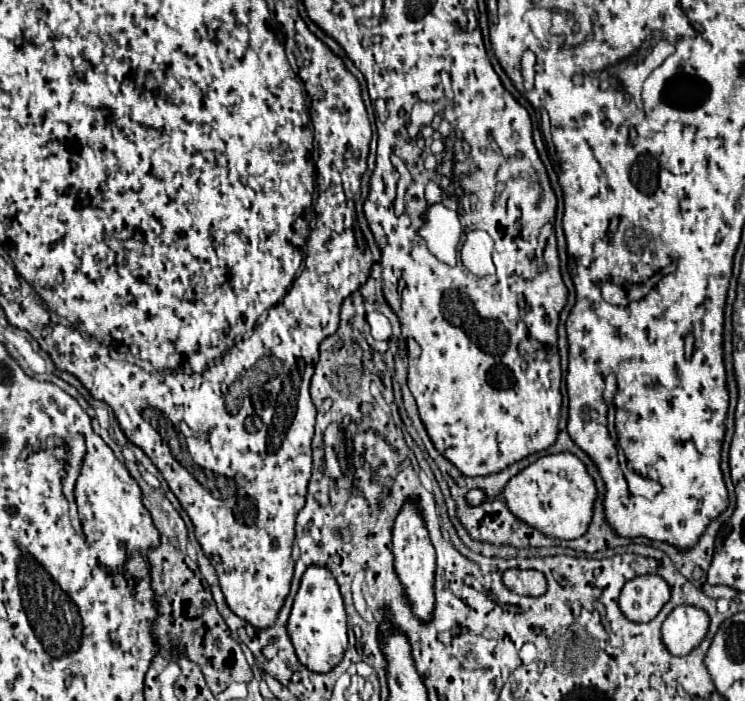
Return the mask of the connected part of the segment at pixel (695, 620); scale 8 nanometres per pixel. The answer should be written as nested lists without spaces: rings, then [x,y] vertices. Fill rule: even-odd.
[[[690,604],[676,606],[662,624],[662,642],[666,650],[674,656],[690,654],[706,636],[708,622],[704,610]]]

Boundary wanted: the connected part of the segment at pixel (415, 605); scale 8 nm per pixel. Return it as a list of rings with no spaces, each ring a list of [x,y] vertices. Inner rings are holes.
[[[408,502],[402,512],[396,518],[394,524],[394,538],[392,538],[392,554],[394,554],[394,570],[398,574],[398,580],[404,588],[404,596],[412,608],[412,614],[422,622],[430,622],[434,618],[434,546],[430,542],[430,536],[426,534],[426,526],[422,522],[422,516],[418,514],[418,508],[414,502]]]

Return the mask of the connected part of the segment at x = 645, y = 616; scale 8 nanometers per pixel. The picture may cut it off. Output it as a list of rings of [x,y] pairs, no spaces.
[[[656,574],[628,580],[620,592],[618,606],[632,622],[650,622],[670,598],[670,586]]]

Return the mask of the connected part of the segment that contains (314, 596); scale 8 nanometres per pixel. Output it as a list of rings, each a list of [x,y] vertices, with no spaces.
[[[310,566],[306,574],[302,576],[300,590],[294,598],[294,606],[288,618],[288,636],[294,644],[298,660],[316,674],[326,674],[334,666],[340,664],[346,648],[348,648],[348,636],[346,636],[346,612],[344,602],[338,590],[338,584],[334,582],[334,576],[324,566]]]

